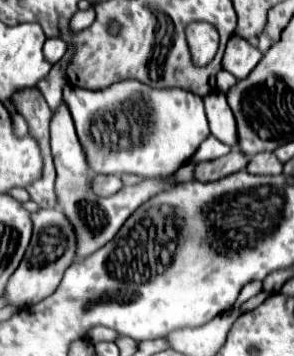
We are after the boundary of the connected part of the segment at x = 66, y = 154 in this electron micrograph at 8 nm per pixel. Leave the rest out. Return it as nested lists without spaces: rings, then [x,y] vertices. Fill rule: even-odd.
[[[61,106],[57,112],[53,112],[51,120],[51,152],[57,168],[57,182],[55,182],[55,194],[57,194],[57,204],[61,206],[63,214],[75,228],[77,236],[77,252],[75,256],[87,258],[99,248],[103,248],[113,236],[119,232],[119,228],[125,224],[125,220],[151,196],[157,192],[165,190],[167,186],[161,182],[161,178],[149,178],[143,180],[137,186],[125,186],[121,192],[113,196],[95,196],[91,188],[91,168],[87,164],[87,156],[83,152],[83,146],[79,144],[79,136],[75,132],[75,124],[71,120],[71,114],[65,106]]]

